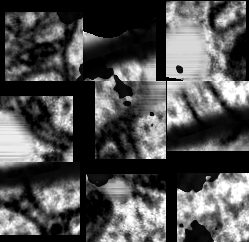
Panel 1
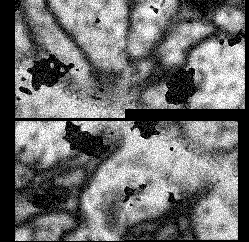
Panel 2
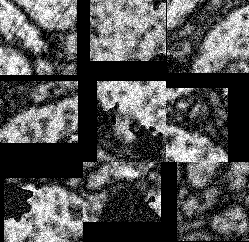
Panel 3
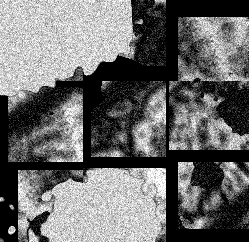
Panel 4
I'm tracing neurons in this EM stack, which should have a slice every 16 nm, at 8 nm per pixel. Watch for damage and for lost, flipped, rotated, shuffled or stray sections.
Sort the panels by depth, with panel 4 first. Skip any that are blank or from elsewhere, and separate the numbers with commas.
4, 3, 2, 1

